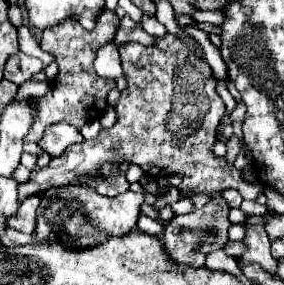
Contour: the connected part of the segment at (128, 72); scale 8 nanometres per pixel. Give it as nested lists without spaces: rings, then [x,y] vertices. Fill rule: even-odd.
[[[155,37],[155,45],[149,47],[141,43],[125,43],[119,47],[119,53],[127,87],[121,91],[115,105],[117,123],[109,129],[101,129],[93,141],[69,147],[65,155],[51,159],[47,167],[31,171],[31,179],[25,185],[19,185],[19,201],[47,191],[49,187],[71,185],[77,175],[97,175],[97,191],[101,195],[119,195],[125,191],[123,185],[127,185],[127,179],[121,179],[119,171],[111,169],[111,175],[105,177],[107,181],[101,181],[101,165],[119,159],[137,163],[147,175],[157,175],[155,179],[175,173],[183,175],[179,187],[183,199],[171,205],[174,215],[195,210],[190,199],[192,193],[237,189],[243,199],[255,201],[259,193],[263,193],[263,187],[243,181],[241,171],[213,155],[217,129],[225,115],[225,103],[217,95],[217,81],[213,79],[209,63],[203,57],[197,57],[179,37]]]

